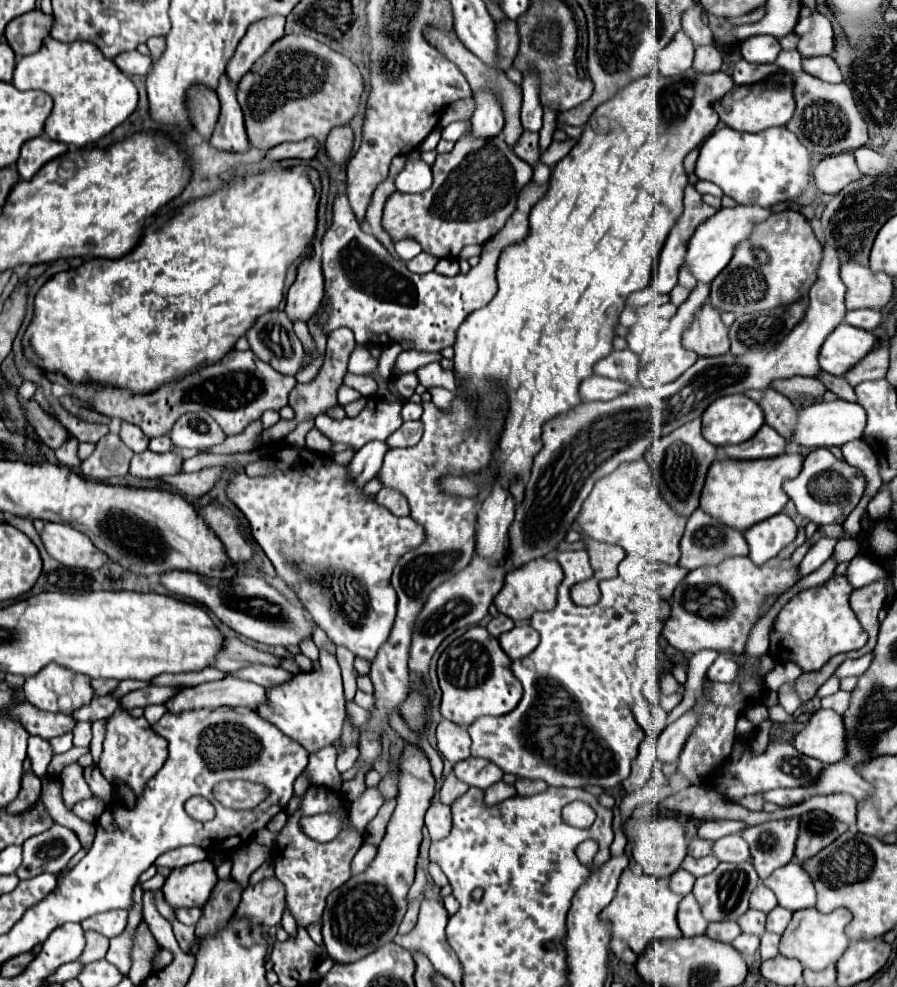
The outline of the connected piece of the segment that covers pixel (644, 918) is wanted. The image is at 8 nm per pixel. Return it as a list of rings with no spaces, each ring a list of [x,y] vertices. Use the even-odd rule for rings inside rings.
[[[626,868],[620,876],[614,900],[610,902],[610,906],[606,910],[602,910],[600,918],[612,922],[614,938],[622,938],[624,942],[628,942],[628,946],[638,956],[642,956],[650,940],[682,936],[678,922],[676,922],[676,912],[678,912],[680,900],[682,900],[682,896],[674,894],[670,890],[666,878],[654,878],[654,876],[646,876],[646,874],[636,876],[632,870]]]

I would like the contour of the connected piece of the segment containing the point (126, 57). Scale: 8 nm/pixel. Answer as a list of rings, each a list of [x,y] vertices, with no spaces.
[[[138,50],[134,52],[124,52],[120,56],[114,58],[114,64],[126,74],[126,76],[134,76],[134,74],[148,74],[152,60],[150,56],[142,56]]]

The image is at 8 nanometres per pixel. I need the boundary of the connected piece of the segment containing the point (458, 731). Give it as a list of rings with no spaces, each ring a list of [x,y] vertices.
[[[442,720],[436,728],[436,736],[438,736],[438,750],[440,754],[450,760],[452,764],[460,762],[460,760],[466,760],[470,758],[470,734],[466,728],[454,724],[454,722],[448,722],[448,720]]]

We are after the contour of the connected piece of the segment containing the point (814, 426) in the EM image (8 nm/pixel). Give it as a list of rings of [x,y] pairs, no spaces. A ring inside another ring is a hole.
[[[822,400],[816,404],[808,404],[798,408],[798,422],[794,426],[792,442],[808,448],[826,448],[826,446],[842,446],[850,440],[858,440],[866,426],[866,412],[856,402],[846,400]]]

